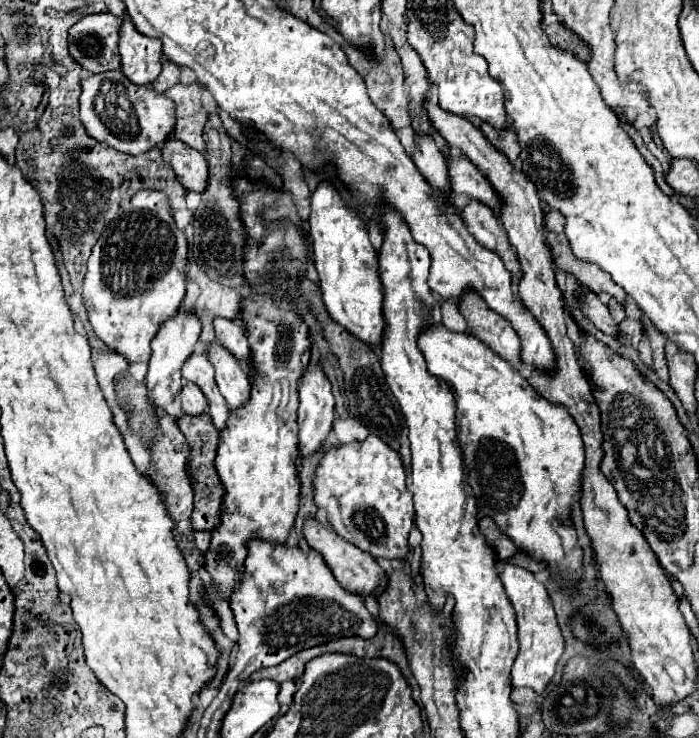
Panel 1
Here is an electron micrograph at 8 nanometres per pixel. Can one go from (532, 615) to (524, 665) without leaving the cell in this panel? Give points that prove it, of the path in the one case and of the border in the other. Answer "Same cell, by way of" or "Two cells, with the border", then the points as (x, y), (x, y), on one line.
Same cell, by way of (523, 641)

